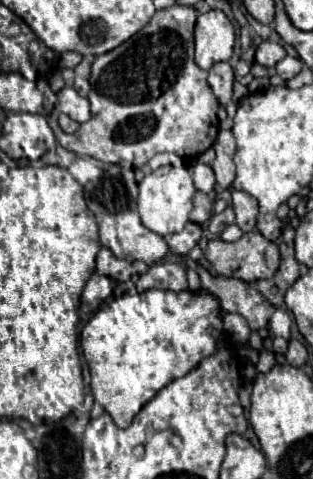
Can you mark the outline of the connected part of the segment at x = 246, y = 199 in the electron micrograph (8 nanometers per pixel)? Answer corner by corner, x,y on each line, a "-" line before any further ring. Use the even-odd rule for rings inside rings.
232,192
232,206
236,212
236,224
242,232
250,232
256,228
258,220
258,200
246,192

